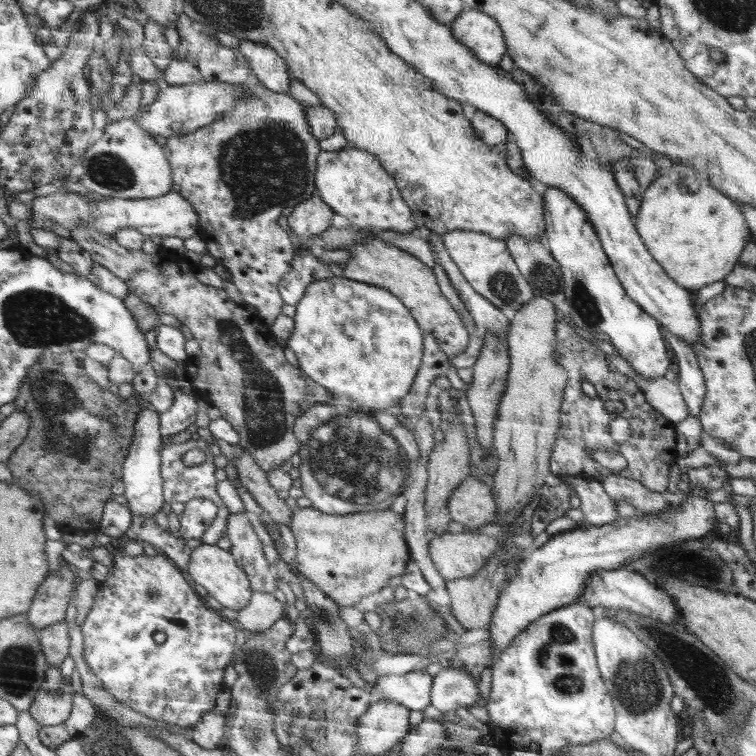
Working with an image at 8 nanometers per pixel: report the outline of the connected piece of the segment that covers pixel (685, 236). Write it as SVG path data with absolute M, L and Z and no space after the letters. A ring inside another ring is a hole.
M680 163L666 170L660 169L651 185L643 190L642 202L634 218L638 235L644 240L649 253L661 263L669 277L680 286L687 289L702 288L706 284L724 280L732 272L745 246L753 238L748 219L745 218L740 204L730 198L725 191L724 194L709 182L707 171Z

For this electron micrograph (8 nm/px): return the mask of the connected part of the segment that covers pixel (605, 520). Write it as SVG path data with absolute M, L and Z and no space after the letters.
M556 475L562 485L566 485L578 496L580 510L586 517L586 525L613 524L618 521L614 500L607 496L602 484L596 479L583 475Z

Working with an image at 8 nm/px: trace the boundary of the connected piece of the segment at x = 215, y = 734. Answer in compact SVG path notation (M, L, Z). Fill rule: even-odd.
M212 707L200 718L200 722L191 728L193 735L190 737L198 746L213 749L223 747L226 737L226 719L221 713Z

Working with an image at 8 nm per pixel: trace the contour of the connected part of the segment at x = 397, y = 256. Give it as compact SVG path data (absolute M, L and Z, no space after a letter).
M370 227L361 228L358 242L354 246L344 248L350 252L351 257L343 264L341 277L384 287L397 295L405 303L405 306L409 307L422 330L434 334L442 352L448 356L448 360L451 362L451 358L464 353L469 346L470 334L466 330L464 319L441 293L441 287L438 286L437 277L432 268L426 266L421 259L416 258L409 251L376 238L375 231L376 229Z

